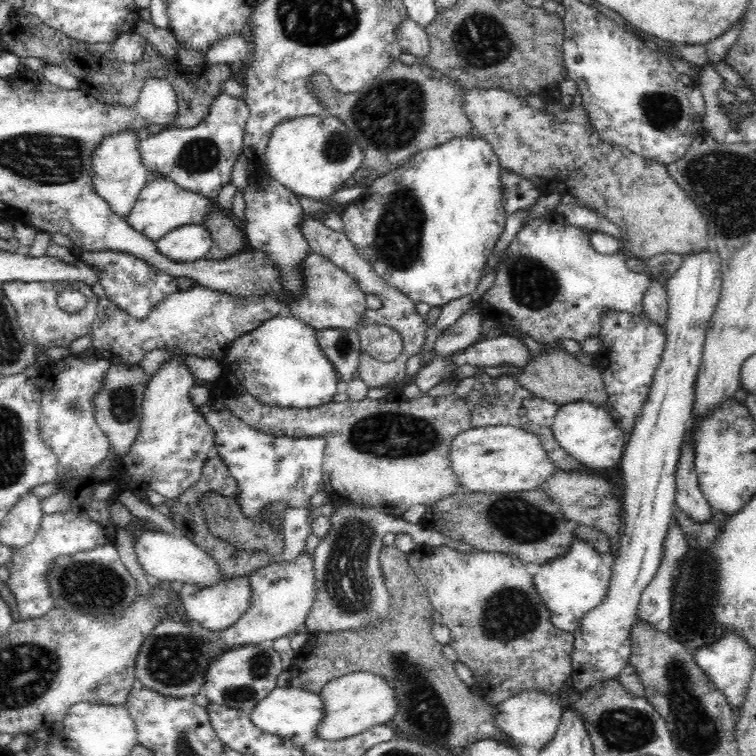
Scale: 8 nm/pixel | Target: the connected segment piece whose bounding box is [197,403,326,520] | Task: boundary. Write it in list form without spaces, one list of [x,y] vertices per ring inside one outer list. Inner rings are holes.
[[[211,403],[197,409],[215,430],[213,452],[223,459],[228,472],[239,483],[239,493],[234,499],[244,516],[267,520],[267,510],[276,503],[280,503],[284,509],[308,507],[312,496],[324,490],[324,438],[290,438],[287,435],[272,435],[254,430],[228,410],[212,409]]]

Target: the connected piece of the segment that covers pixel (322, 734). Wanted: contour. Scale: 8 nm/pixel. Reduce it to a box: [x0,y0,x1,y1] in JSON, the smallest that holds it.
[318,670,399,739]

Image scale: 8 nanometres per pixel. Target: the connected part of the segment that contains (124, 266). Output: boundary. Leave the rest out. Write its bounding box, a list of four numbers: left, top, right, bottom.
[77,250,179,318]

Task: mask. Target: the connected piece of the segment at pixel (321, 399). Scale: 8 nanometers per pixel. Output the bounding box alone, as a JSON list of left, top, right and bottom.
[220,314,342,408]

